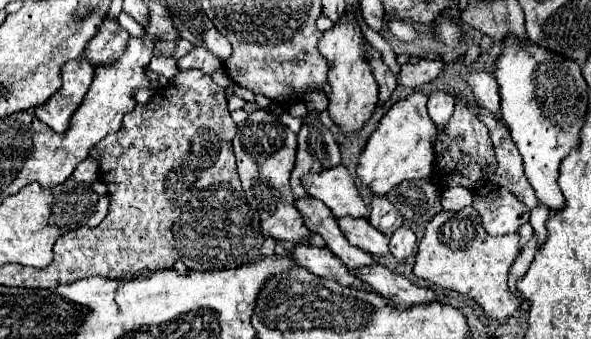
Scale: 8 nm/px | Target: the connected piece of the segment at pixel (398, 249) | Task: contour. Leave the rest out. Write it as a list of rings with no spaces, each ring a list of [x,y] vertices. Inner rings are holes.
[[[400,226],[392,236],[390,236],[390,254],[398,260],[404,262],[416,246],[416,234],[410,228]]]

